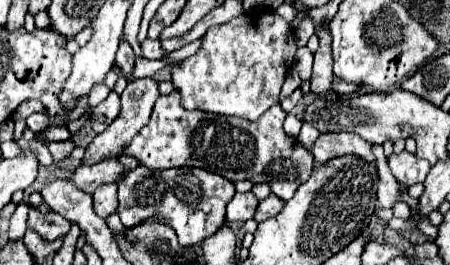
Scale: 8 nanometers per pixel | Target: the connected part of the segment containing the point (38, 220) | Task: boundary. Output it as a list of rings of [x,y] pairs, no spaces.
[[[29,209],[29,227],[33,227],[45,241],[55,241],[65,237],[71,229],[71,223],[57,213],[39,213],[37,209]]]

